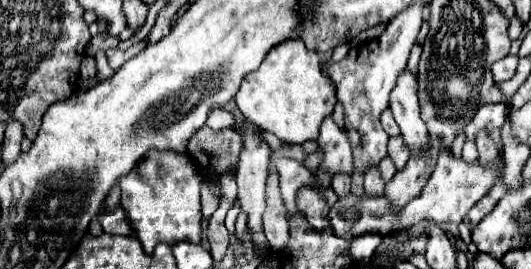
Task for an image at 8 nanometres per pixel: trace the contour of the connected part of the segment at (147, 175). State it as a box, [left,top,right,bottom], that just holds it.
[118,149,202,253]

